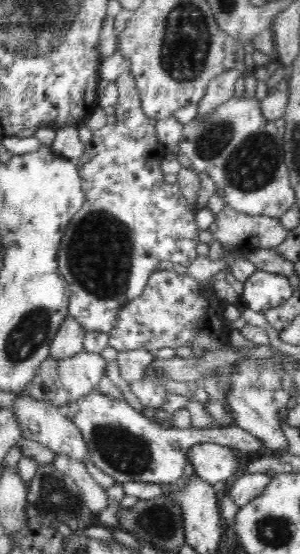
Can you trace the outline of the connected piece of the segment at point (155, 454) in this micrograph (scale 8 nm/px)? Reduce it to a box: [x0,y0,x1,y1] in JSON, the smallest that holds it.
[64,391,264,484]

